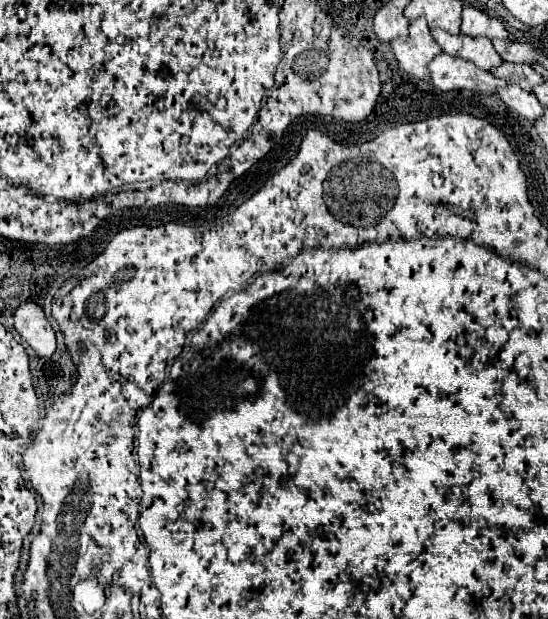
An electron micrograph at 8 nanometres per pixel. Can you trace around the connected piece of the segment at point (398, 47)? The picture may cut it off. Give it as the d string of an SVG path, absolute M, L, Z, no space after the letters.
M418 18L416 22L410 24L408 40L394 44L394 54L396 54L396 60L402 70L406 70L408 74L412 74L416 78L430 80L428 64L438 54L442 54L442 48L434 42L426 22L422 22L422 18Z

